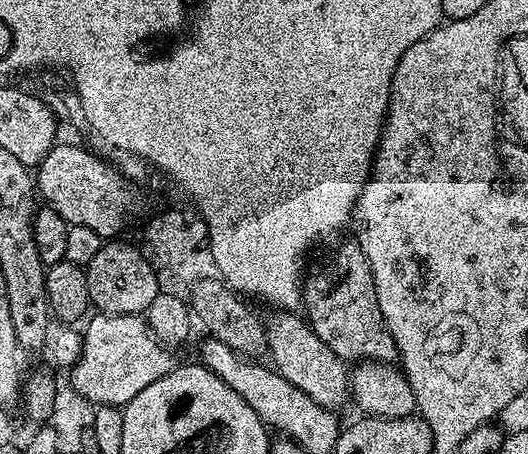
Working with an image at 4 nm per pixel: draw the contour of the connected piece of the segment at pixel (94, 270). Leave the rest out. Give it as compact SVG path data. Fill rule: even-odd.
M120 241L105 242L86 268L89 304L106 315L144 315L150 301L160 294L156 270L149 256L138 248Z

